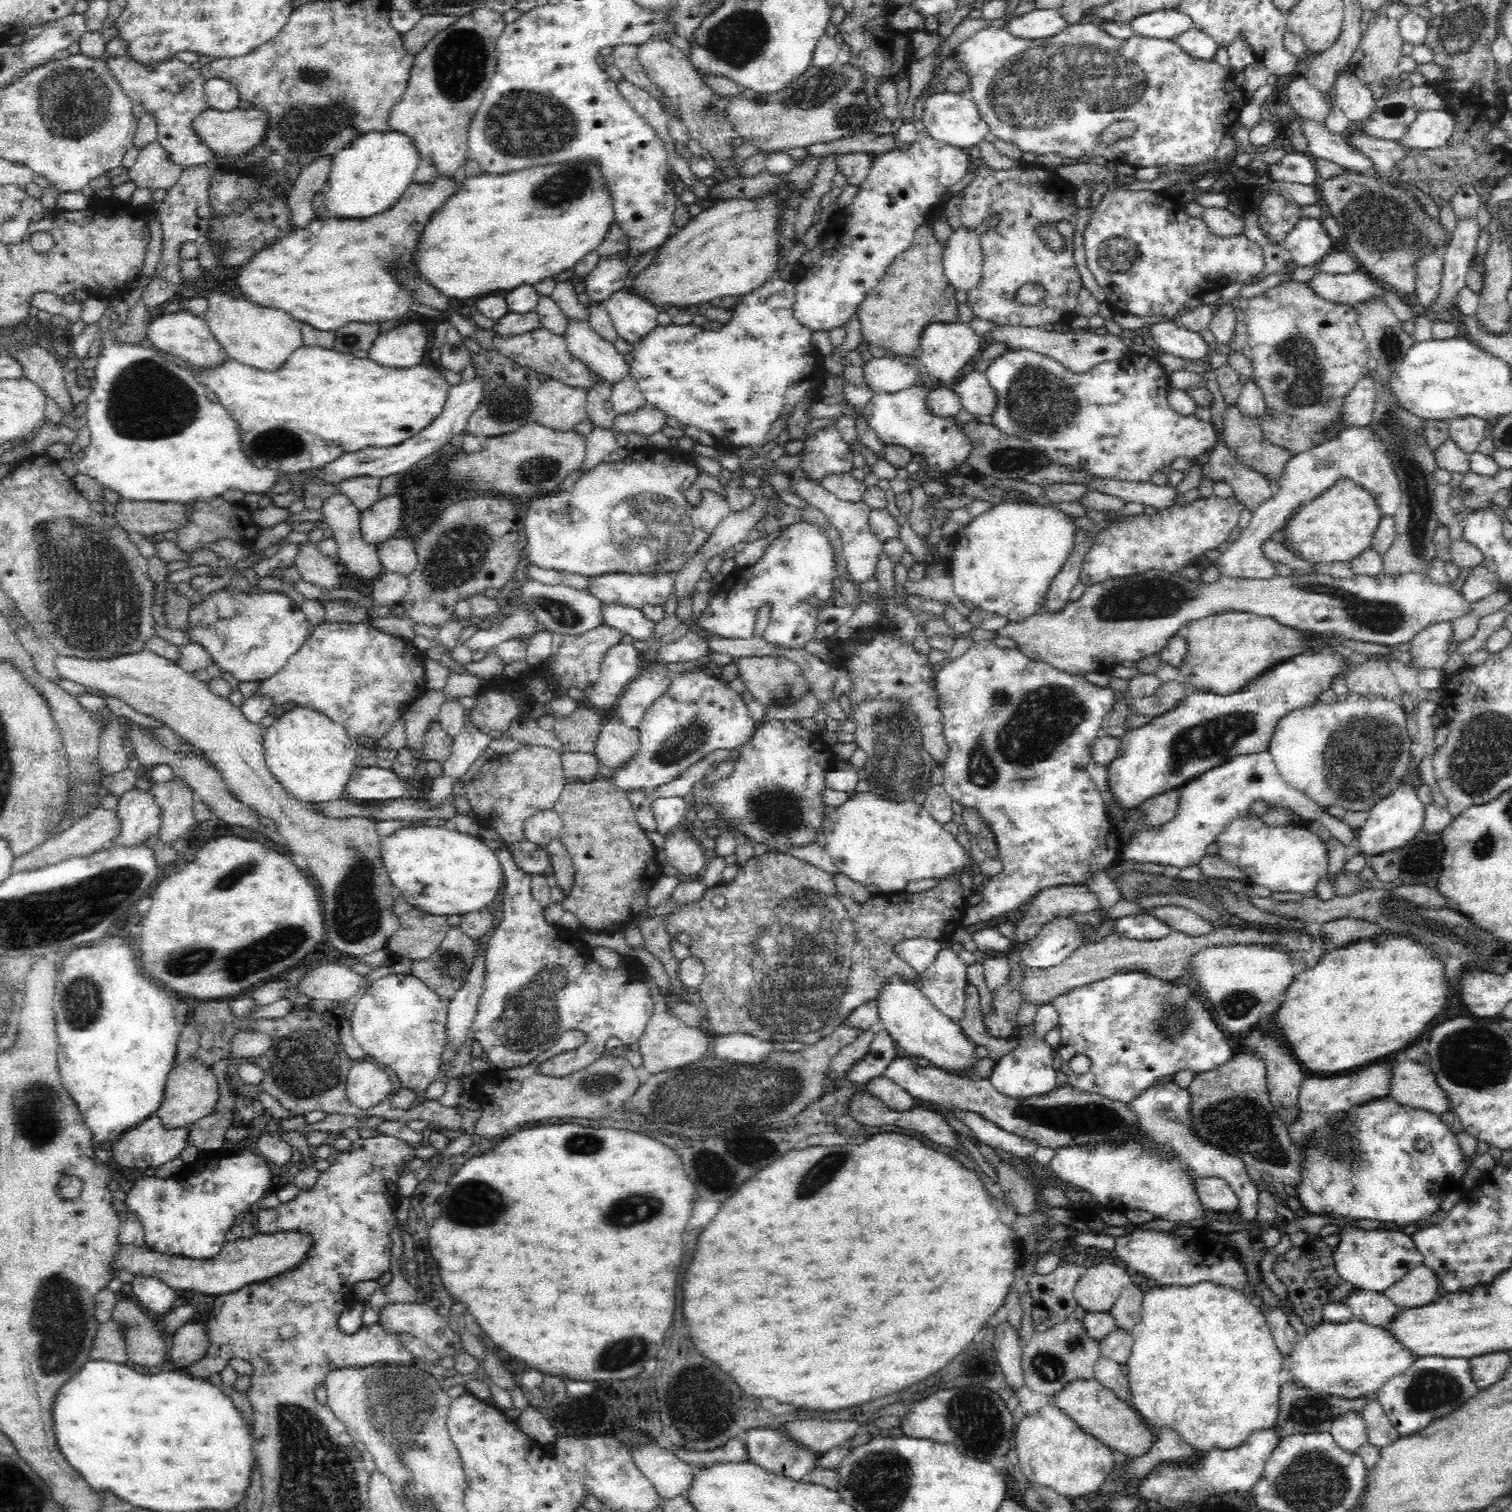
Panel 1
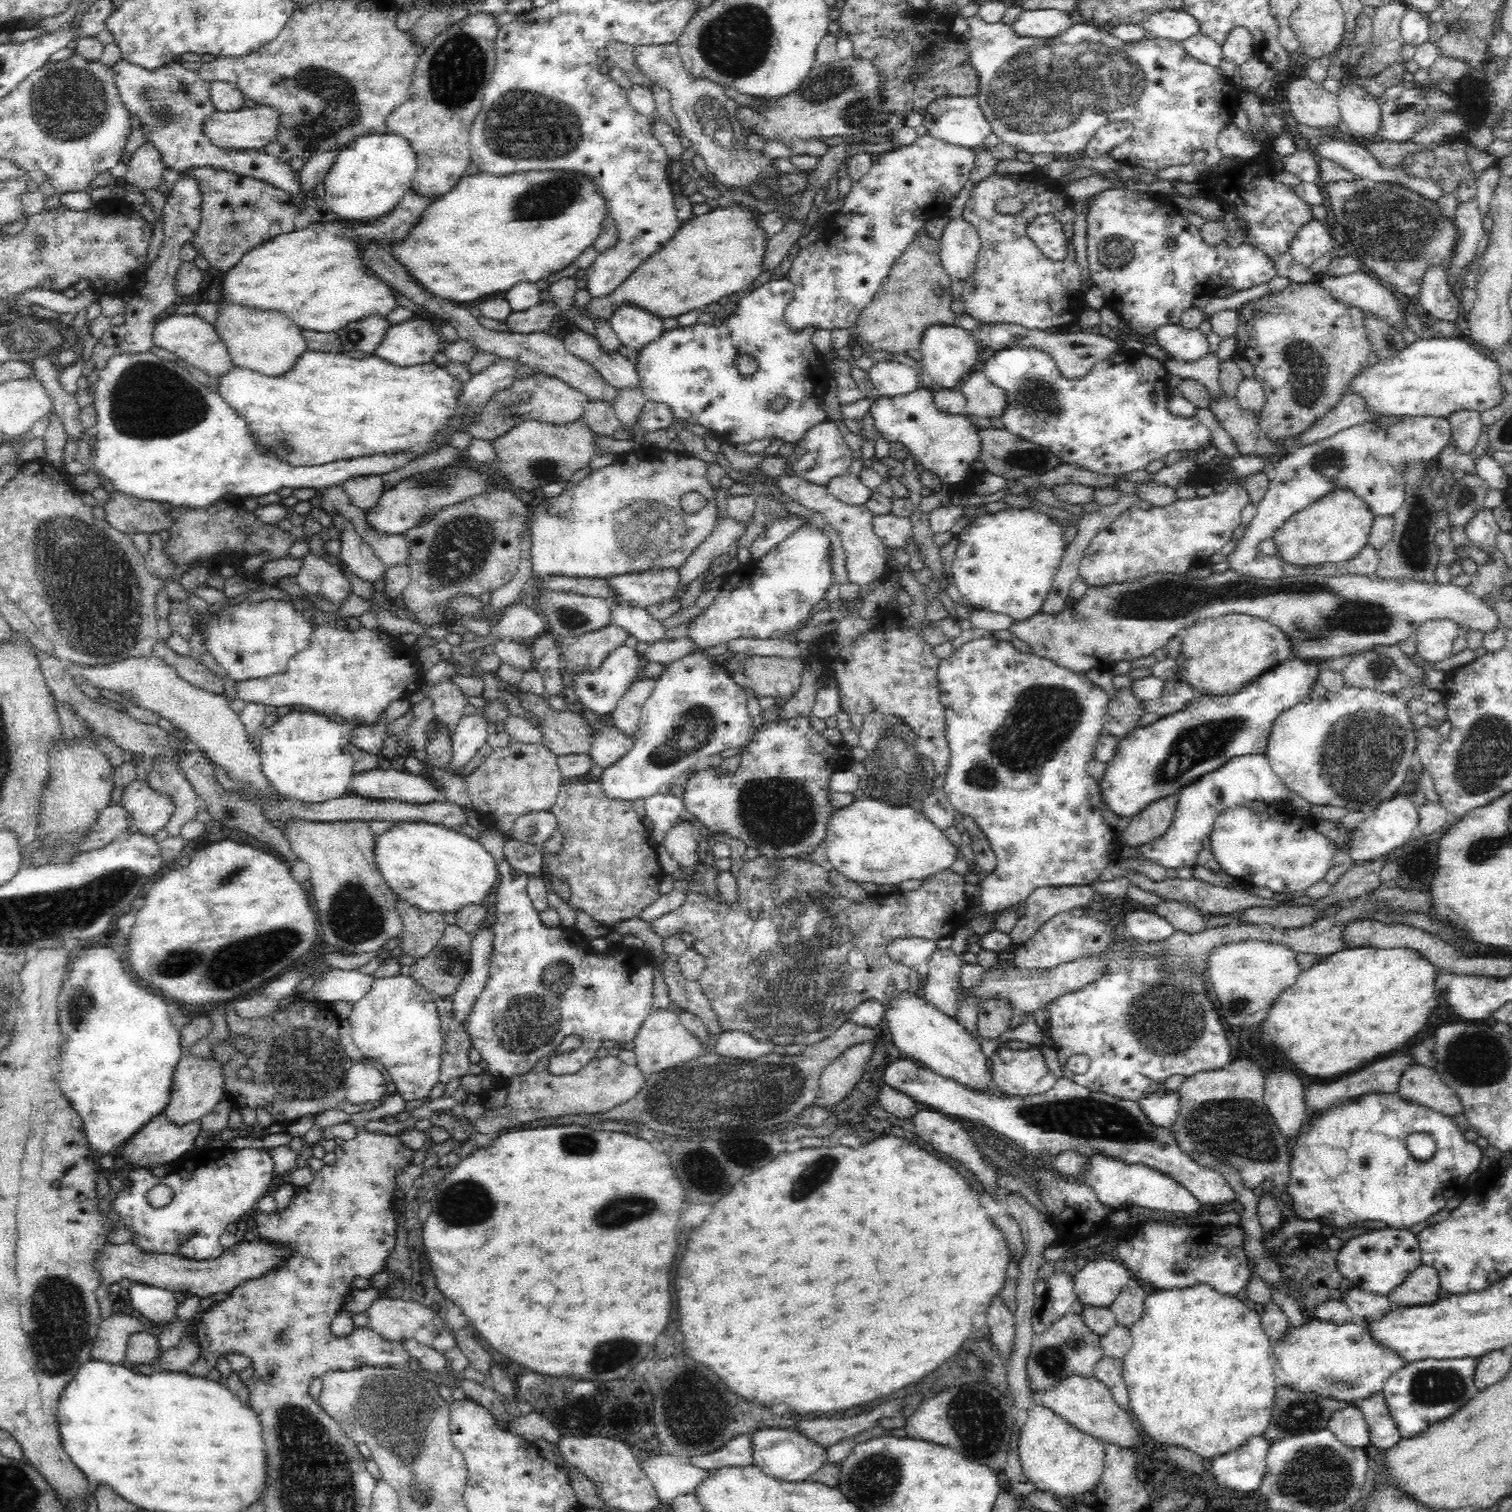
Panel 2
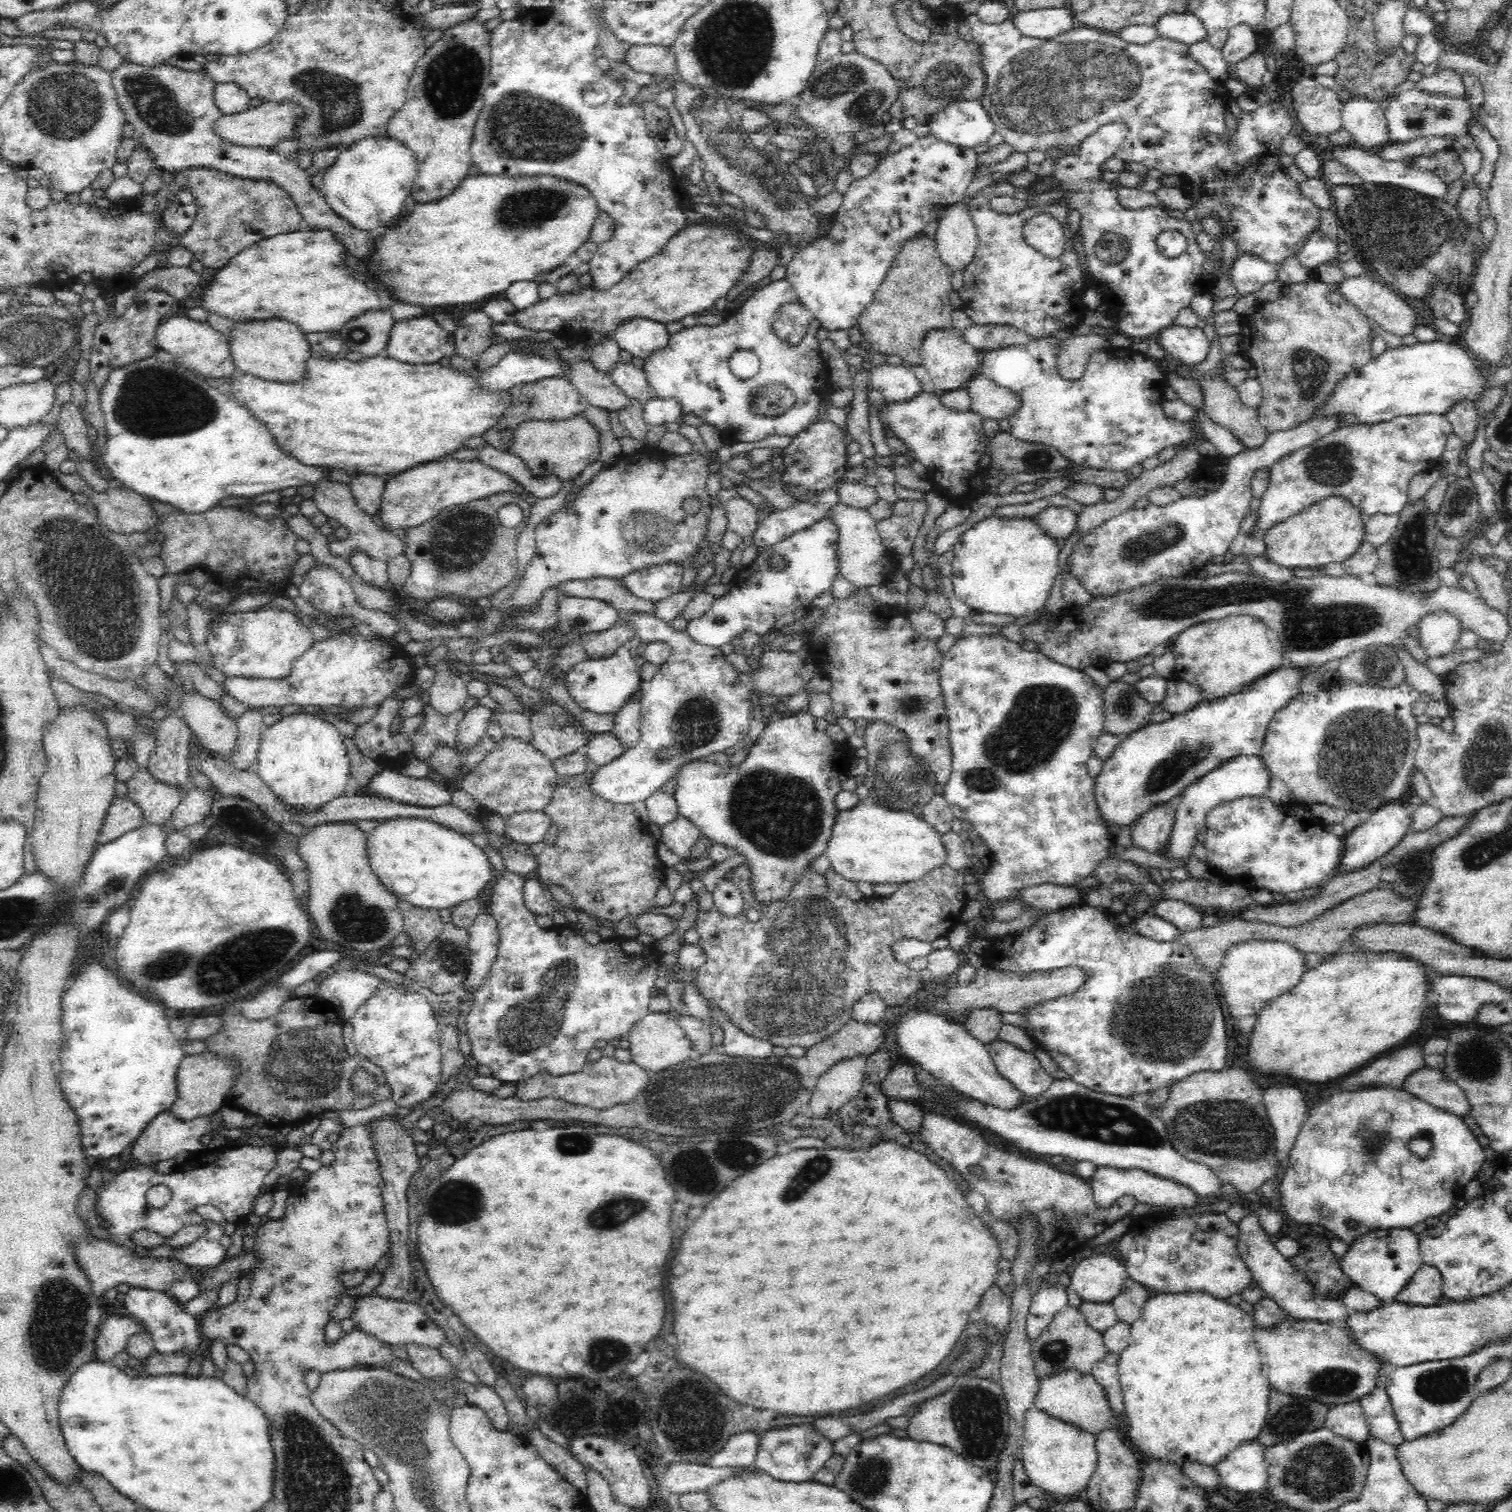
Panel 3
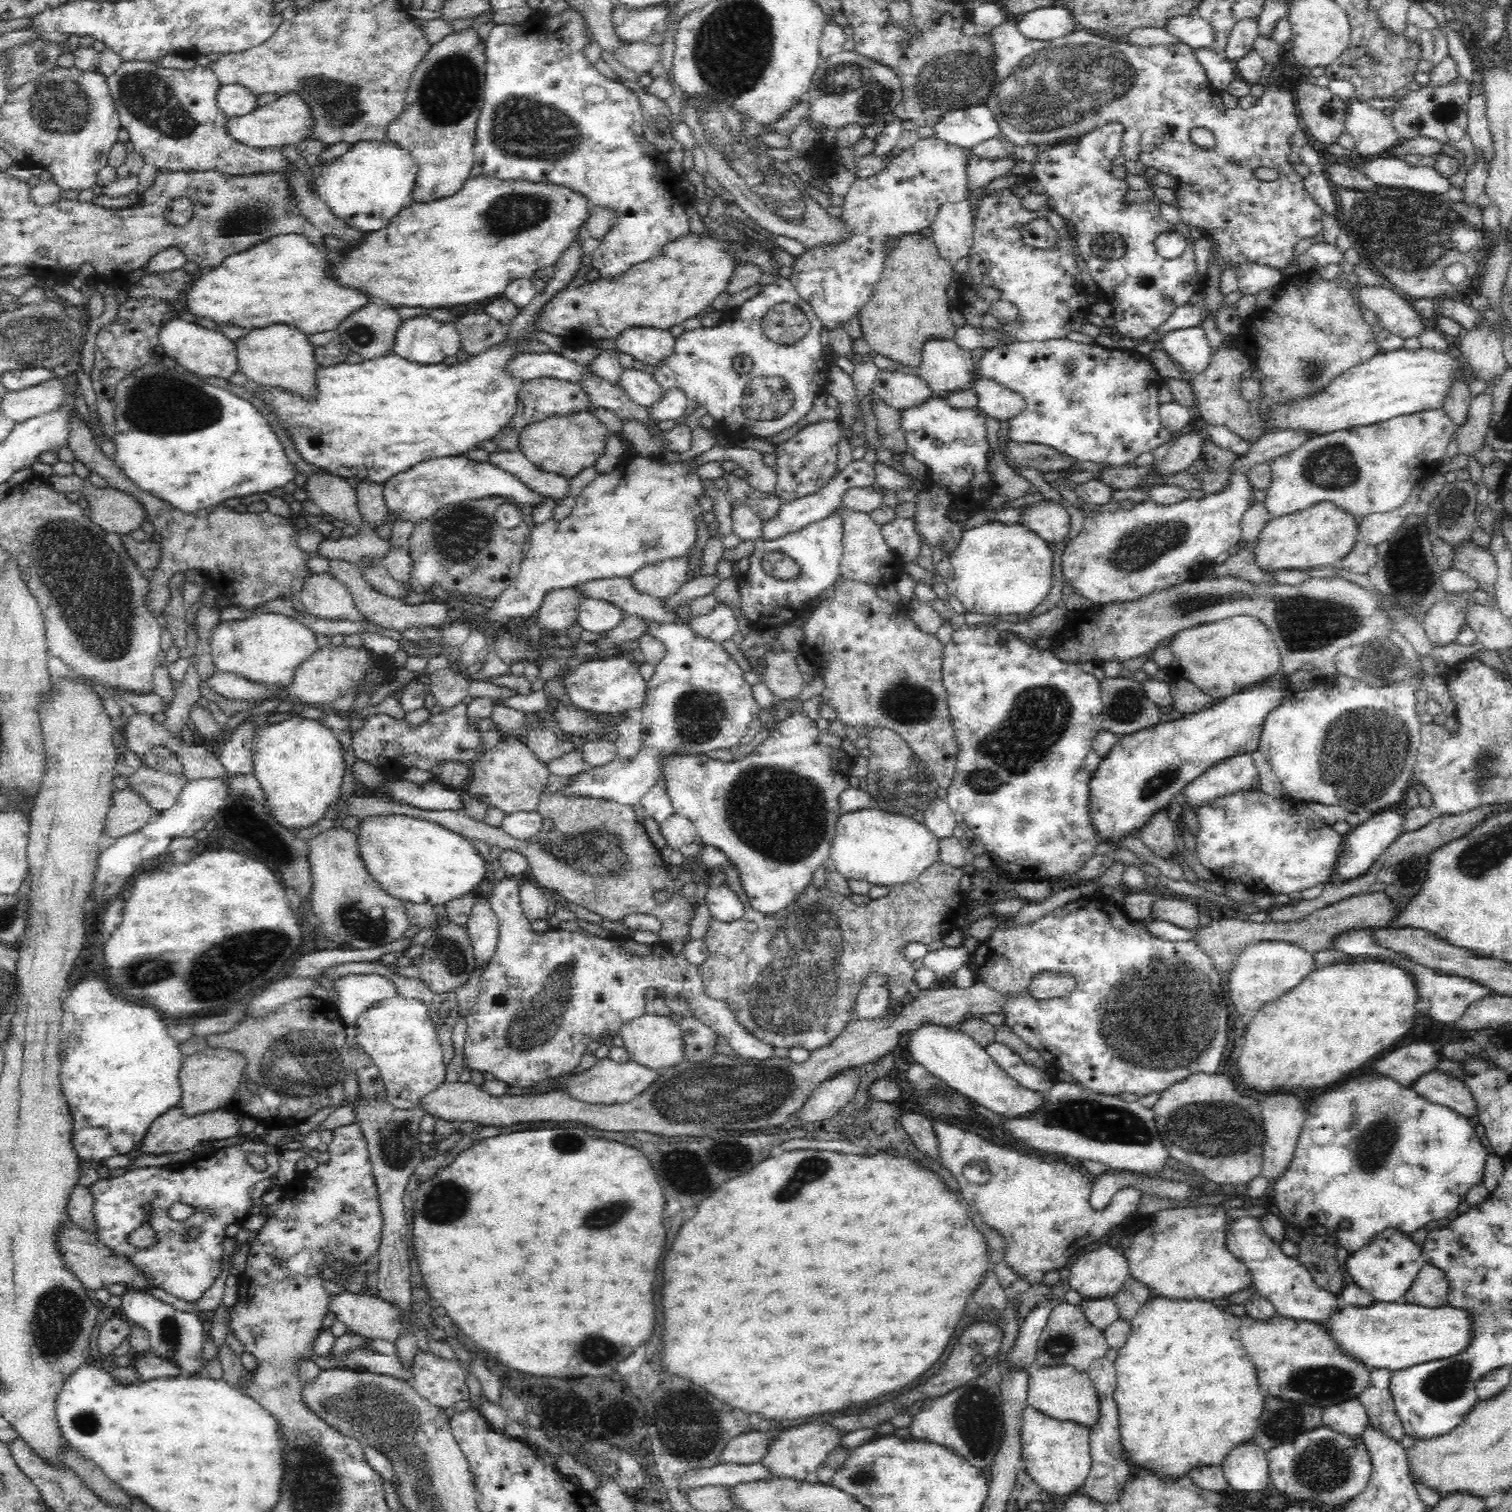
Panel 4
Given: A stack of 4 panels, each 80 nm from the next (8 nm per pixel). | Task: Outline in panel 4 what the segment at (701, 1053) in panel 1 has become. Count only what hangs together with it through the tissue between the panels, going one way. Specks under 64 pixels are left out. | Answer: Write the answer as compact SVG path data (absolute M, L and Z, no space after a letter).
M644 1014L620 1025L617 1034L622 1036L623 1047L630 1059L646 1068L656 1070L678 1065L682 1060L682 1037L676 1018Z

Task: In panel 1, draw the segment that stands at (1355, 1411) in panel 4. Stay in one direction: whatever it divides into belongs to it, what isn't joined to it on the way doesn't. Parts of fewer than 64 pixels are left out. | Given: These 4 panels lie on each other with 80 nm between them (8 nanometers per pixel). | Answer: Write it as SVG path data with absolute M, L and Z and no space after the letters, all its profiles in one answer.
M1342 1413L1342 1416L1330 1423L1329 1432L1335 1444L1348 1453L1356 1453L1367 1443L1367 1426L1362 1413Z

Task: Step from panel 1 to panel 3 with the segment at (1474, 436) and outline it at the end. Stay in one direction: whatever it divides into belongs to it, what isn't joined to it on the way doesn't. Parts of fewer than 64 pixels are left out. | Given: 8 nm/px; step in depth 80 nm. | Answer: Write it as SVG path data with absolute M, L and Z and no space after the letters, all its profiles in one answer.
M1466 398L1458 399L1445 410L1445 415L1452 425L1454 434L1461 438L1464 449L1468 450L1478 426L1474 401Z

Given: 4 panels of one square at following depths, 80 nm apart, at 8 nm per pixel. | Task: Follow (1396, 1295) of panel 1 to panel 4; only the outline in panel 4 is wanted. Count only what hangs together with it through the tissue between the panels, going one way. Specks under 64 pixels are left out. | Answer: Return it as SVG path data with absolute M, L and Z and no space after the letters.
M1424 1263L1403 1300L1421 1307L1440 1308L1446 1306L1451 1290L1447 1273L1430 1263Z

